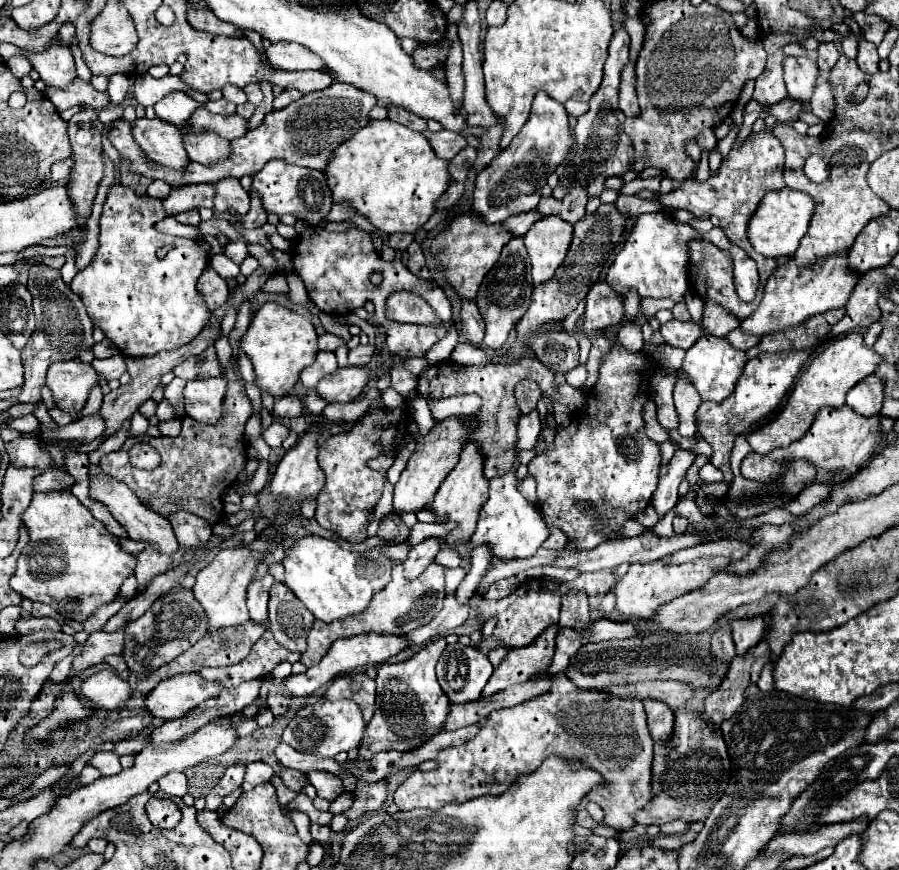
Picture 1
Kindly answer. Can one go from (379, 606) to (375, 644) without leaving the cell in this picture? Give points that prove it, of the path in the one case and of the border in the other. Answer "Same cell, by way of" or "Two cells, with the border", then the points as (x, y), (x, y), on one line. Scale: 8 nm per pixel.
Two cells, with the border (308, 668), (317, 665), (338, 639), (365, 635), (366, 633), (401, 636)

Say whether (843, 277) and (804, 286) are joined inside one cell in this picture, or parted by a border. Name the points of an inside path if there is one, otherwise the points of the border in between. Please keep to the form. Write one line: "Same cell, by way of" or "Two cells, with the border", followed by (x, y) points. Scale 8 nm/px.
Same cell, by way of (822, 282)

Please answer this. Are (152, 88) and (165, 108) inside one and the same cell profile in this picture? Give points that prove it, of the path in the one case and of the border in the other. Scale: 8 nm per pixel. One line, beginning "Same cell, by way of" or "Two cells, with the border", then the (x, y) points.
Two cells, with the border (153, 106), (168, 93), (173, 93), (174, 91), (186, 92), (192, 99), (199, 101), (201, 106)

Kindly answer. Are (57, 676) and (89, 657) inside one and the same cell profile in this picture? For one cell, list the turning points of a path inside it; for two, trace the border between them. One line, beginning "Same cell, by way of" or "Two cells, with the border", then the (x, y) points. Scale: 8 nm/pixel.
Two cells, with the border (69, 678), (70, 673), (73, 669), (74, 659), (76, 659), (77, 656), (80, 656), (82, 654), (83, 645)

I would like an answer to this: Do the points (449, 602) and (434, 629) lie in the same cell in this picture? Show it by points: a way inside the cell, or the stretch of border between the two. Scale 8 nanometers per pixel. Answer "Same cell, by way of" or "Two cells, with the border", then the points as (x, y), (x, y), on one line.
Same cell, by way of (442, 616)

